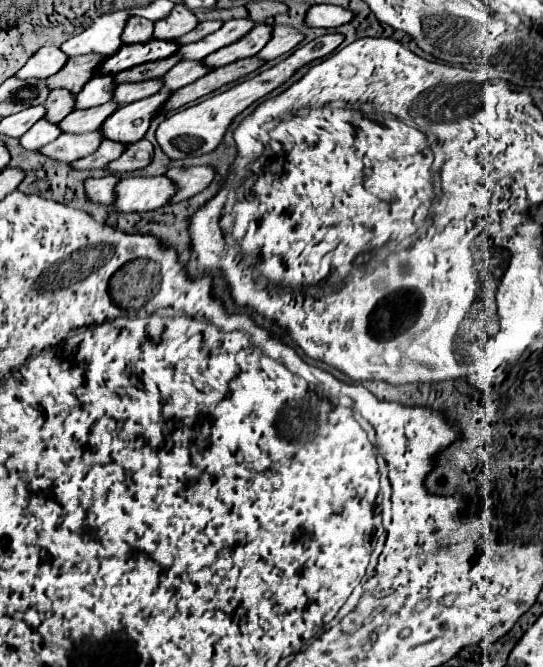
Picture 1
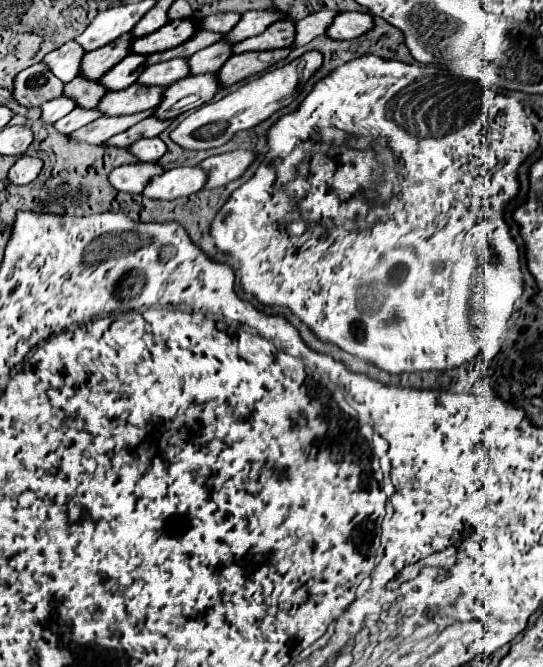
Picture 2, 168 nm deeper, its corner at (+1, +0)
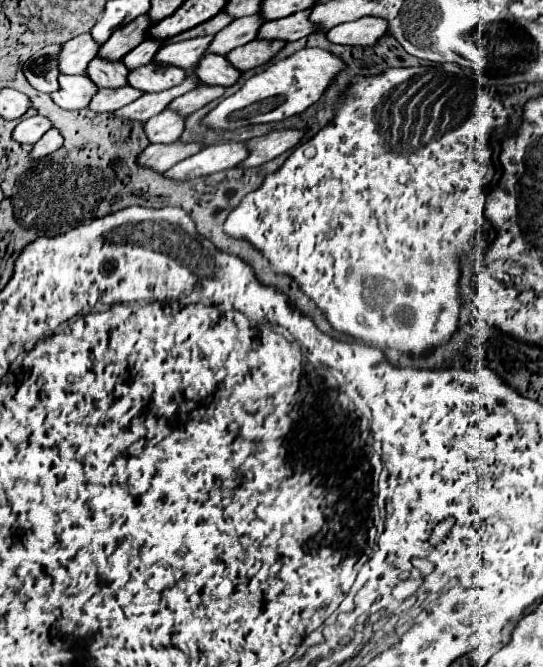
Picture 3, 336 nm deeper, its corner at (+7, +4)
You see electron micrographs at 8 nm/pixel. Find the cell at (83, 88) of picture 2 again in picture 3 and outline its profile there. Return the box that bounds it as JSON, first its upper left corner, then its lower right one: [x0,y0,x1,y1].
[87,58,129,88]

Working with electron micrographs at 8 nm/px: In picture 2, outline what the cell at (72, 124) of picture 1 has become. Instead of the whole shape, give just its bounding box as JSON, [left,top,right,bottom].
[95,84,163,116]

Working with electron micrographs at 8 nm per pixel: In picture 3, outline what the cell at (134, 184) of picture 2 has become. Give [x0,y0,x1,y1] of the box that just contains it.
[139,142,203,172]

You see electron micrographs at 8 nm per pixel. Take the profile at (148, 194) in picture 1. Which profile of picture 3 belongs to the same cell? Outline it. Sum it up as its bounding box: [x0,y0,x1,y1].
[165,142,249,180]

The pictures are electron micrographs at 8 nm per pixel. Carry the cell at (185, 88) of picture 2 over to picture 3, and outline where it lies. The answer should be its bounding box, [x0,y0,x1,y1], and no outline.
[197,52,241,86]

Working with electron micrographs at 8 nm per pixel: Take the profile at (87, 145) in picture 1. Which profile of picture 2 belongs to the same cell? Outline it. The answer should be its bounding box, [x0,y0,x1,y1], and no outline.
[69,112,151,144]

